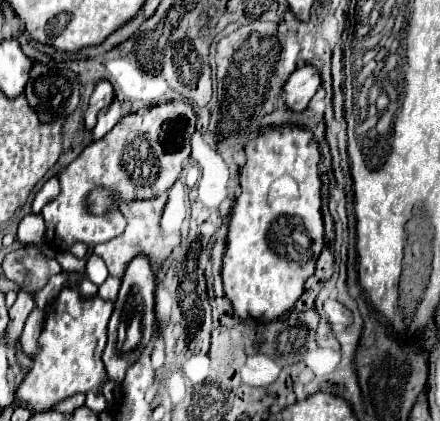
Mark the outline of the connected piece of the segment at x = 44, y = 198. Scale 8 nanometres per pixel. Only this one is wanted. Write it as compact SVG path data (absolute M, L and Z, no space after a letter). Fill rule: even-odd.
M54 176L54 178L50 178L50 180L48 180L48 182L46 182L38 192L36 192L34 202L32 202L32 212L40 214L42 206L48 204L52 198L56 198L58 192L60 192L60 188L58 188L58 178Z

